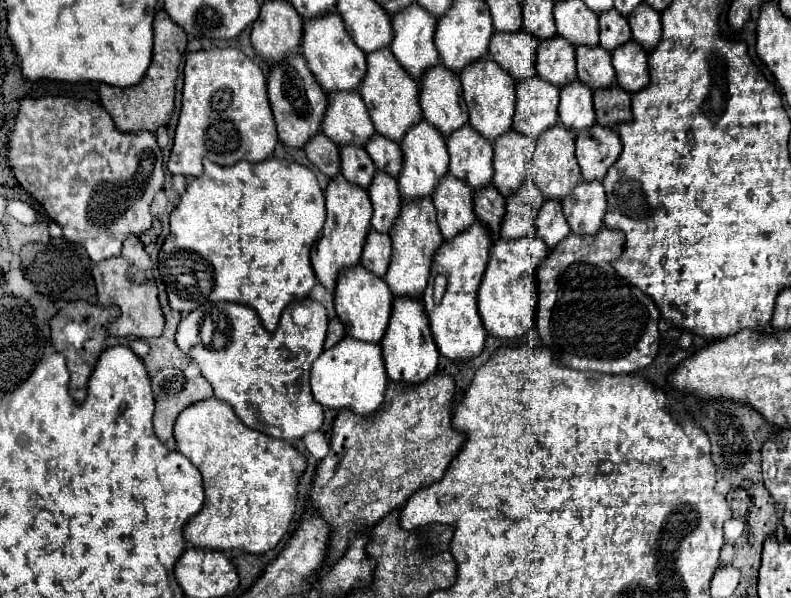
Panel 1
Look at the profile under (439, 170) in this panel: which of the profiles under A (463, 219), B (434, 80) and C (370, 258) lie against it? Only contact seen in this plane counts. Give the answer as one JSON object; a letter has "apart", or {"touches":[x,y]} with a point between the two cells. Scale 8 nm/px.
{"A":{"touches":[439,183]},"B":{"touches":[434,128]},"C":"apart"}

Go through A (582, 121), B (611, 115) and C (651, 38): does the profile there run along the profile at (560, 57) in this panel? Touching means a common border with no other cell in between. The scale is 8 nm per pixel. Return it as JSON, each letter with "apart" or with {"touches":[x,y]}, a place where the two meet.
{"A":{"touches":[569,82]},"B":"apart","C":"apart"}

